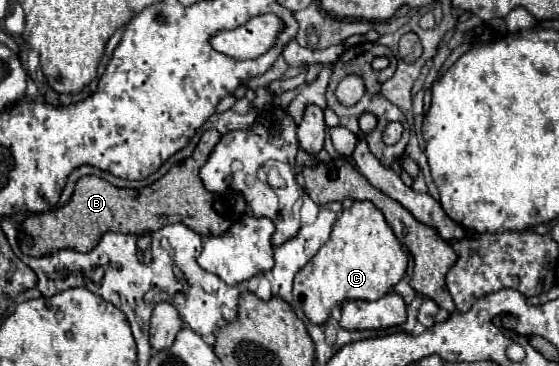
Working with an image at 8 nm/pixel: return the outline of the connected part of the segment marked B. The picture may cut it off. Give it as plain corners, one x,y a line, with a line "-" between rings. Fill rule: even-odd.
214,128
206,130
190,158
186,158
182,164
172,166
166,176
162,176
158,182
142,188
142,190
126,190
116,188
110,182
98,178
98,176
84,176
76,182
72,200
58,208
56,212
46,214
34,214
24,220
24,238
22,238
22,250
28,256
46,256
62,248
70,248
76,252
90,252
98,240
106,232
124,232
124,234
148,234
154,230
160,230
162,226
180,222
192,228
200,236
220,236
226,230
232,228
234,222
238,222
242,216
248,214
248,204
242,194
228,192
226,194
212,194
204,188
198,170
208,160
214,146
220,142
222,134

